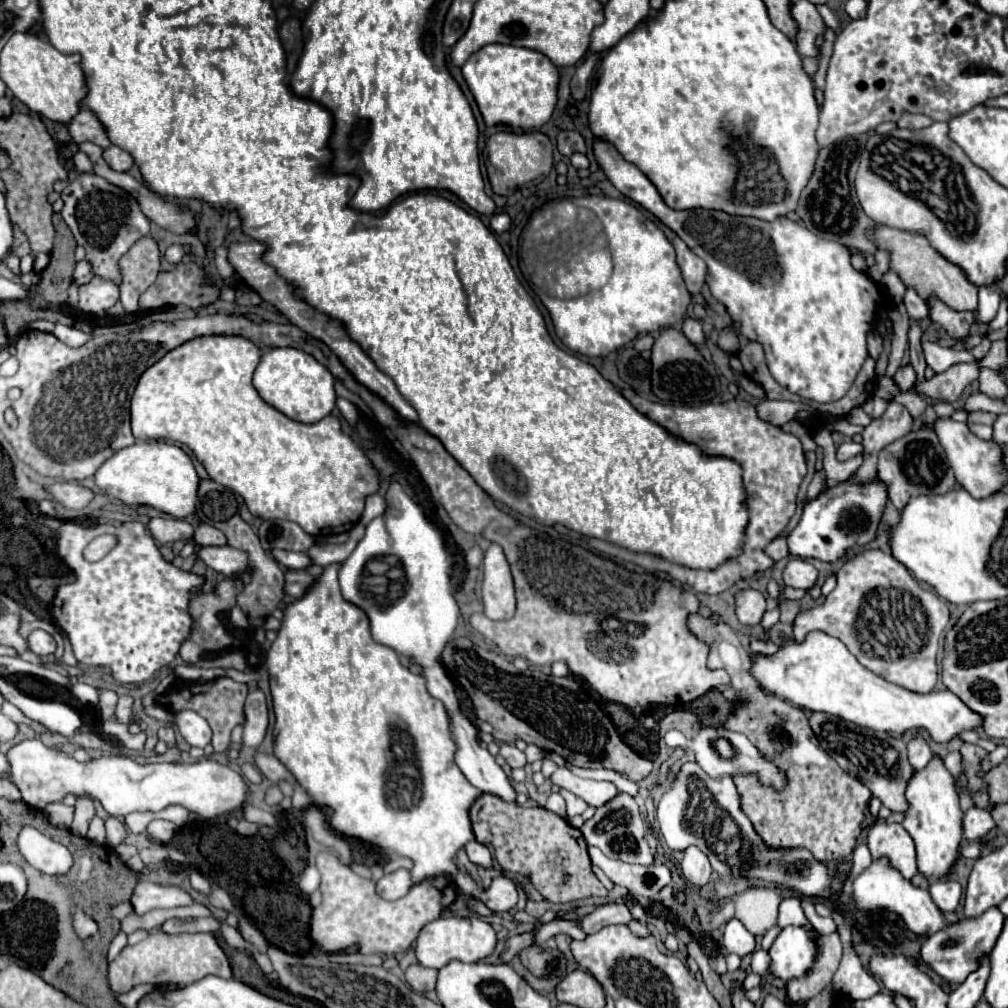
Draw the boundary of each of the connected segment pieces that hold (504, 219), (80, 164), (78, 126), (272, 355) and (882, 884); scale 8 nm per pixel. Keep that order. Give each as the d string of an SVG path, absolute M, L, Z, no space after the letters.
M496 213L492 216L489 227L499 235L510 229L511 219L506 213Z
M77 151L77 153L73 155L73 163L75 163L75 171L77 171L77 173L85 173L85 171L91 171L91 169L93 169L89 157L87 157L85 153L81 153L81 151Z
M79 107L79 113L67 123L67 129L69 129L75 143L91 141L91 143L95 143L103 149L111 145L103 125L99 123L99 119L87 107Z
M293 347L265 351L253 373L253 387L271 407L301 423L321 421L333 411L337 399L333 375L313 355Z
M879 857L873 859L871 865L853 881L853 901L855 907L863 913L877 913L877 911L889 911L897 917L903 919L903 923L907 925L909 931L913 931L915 935L927 935L927 933L935 933L937 929L945 927L943 915L937 909L937 905L933 903L933 899L929 897L929 893L925 889L915 887L909 879L905 879L899 869L895 869L891 865L891 861L887 857Z

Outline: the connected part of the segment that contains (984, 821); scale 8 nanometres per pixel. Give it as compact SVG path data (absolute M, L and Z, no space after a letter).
M971 807L963 813L963 839L969 843L987 835L993 827L995 827L995 821L993 821L991 813L985 809Z

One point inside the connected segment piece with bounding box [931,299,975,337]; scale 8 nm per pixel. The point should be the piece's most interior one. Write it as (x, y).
(956, 324)

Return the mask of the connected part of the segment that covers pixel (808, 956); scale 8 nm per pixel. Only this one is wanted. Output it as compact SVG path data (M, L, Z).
M785 927L773 941L771 949L771 969L781 979L805 977L817 959L817 941L807 935L803 927Z

